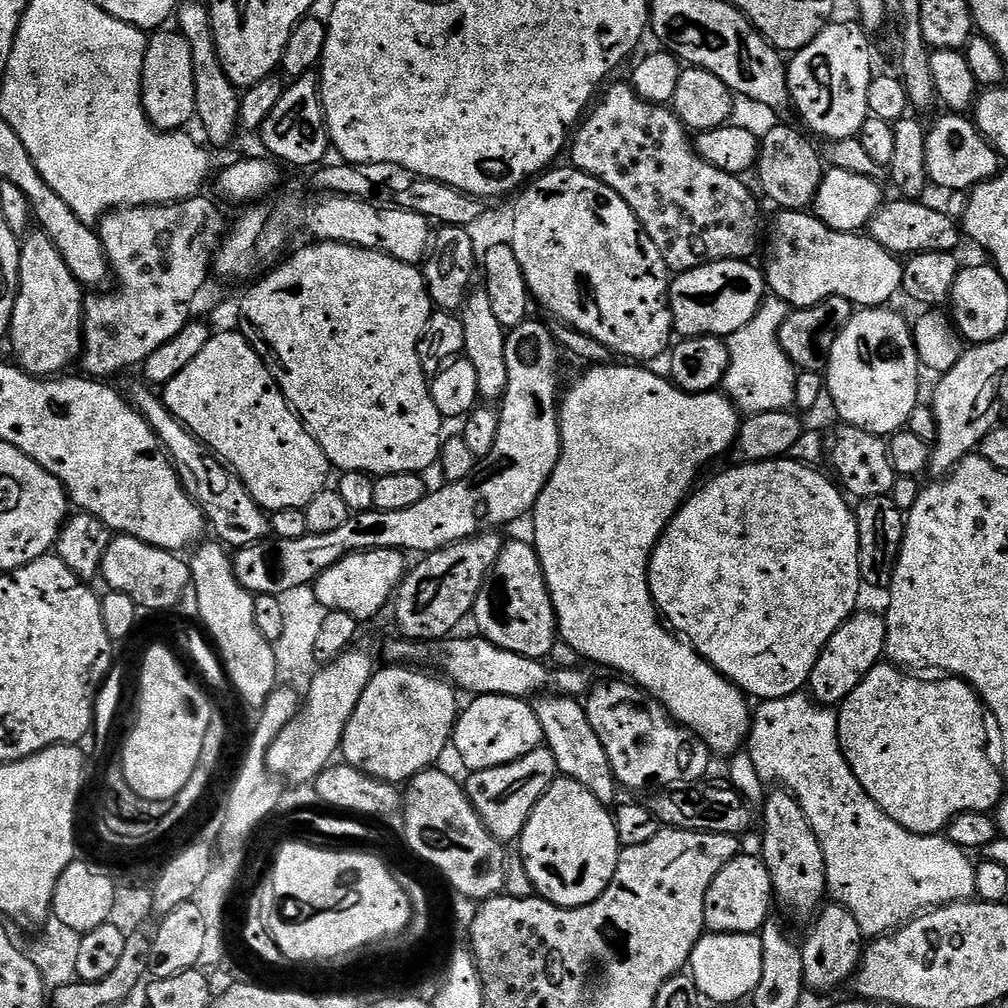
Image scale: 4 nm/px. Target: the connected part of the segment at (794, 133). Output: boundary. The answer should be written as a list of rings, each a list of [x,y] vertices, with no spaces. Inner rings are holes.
[[[780,124],[760,136],[760,157],[756,160],[754,176],[761,182],[761,193],[768,195],[780,210],[811,209],[826,171],[818,148],[807,140],[809,137],[799,127],[796,128]]]

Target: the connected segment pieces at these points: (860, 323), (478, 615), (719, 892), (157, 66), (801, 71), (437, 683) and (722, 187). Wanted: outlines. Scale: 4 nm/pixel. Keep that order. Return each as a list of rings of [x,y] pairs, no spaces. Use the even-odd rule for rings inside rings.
[[[876,307],[876,308],[865,308],[863,310],[857,311],[853,315],[852,319],[849,320],[848,324],[844,329],[837,334],[834,338],[834,346],[830,350],[828,355],[828,367],[826,369],[826,392],[830,397],[832,396],[832,404],[836,407],[836,412],[841,416],[841,421],[844,424],[849,424],[850,426],[858,426],[858,430],[866,430],[870,434],[875,436],[889,437],[894,432],[899,432],[901,429],[907,425],[910,414],[914,414],[914,410],[921,403],[920,400],[920,372],[922,373],[922,365],[920,362],[920,355],[916,350],[916,343],[912,338],[913,325],[908,324],[899,316],[896,312],[891,312],[892,308]]]
[[[509,539],[504,545],[502,554],[498,554],[496,567],[490,573],[490,583],[480,591],[474,609],[474,621],[479,635],[494,642],[502,650],[510,650],[514,654],[522,654],[526,658],[544,660],[551,657],[552,648],[558,639],[558,621],[552,605],[552,595],[548,592],[548,583],[540,565],[540,555],[535,547],[524,540]]]
[[[735,856],[729,864],[722,869],[710,882],[710,890],[706,890],[704,899],[704,926],[709,933],[725,932],[728,936],[748,936],[759,933],[764,924],[770,919],[768,912],[774,908],[774,893],[772,890],[772,879],[766,870],[763,859],[758,856]]]
[[[156,30],[148,36],[142,66],[142,102],[148,120],[162,132],[187,129],[196,114],[194,102],[194,62],[190,62],[190,42],[179,30]]]
[[[856,22],[836,23],[829,23],[786,64],[790,104],[793,109],[796,107],[800,115],[799,123],[809,133],[817,132],[825,136],[823,139],[828,142],[859,137],[869,117],[866,90],[870,88],[874,75],[869,33]]]
[[[384,666],[381,669],[381,672],[380,669],[373,671],[366,690],[362,690],[362,698],[358,698],[358,706],[354,706],[354,714],[340,743],[340,752],[343,763],[357,768],[362,774],[400,786],[418,773],[439,765],[440,755],[447,748],[449,751],[458,719],[458,692],[447,679],[439,675],[427,676],[424,673],[427,671],[417,670],[412,666]]]
[[[631,83],[611,84],[607,85],[607,88],[609,87],[608,93],[604,97],[601,95],[595,101],[594,107],[583,117],[582,123],[575,129],[574,135],[571,137],[571,167],[577,168],[580,172],[590,174],[594,178],[598,178],[606,186],[610,186],[610,190],[614,190],[614,194],[618,194],[623,198],[626,206],[630,206],[630,210],[634,210],[634,214],[638,218],[638,222],[644,227],[644,232],[650,238],[650,242],[654,242],[654,246],[658,246],[658,254],[662,254],[666,266],[673,273],[689,272],[698,266],[713,264],[719,260],[748,260],[751,257],[751,252],[756,248],[756,239],[760,236],[760,204],[756,201],[758,199],[750,191],[747,183],[741,177],[726,174],[722,170],[710,166],[710,162],[702,159],[697,154],[693,141],[690,139],[689,129],[685,128],[683,122],[676,117],[676,113],[671,107],[646,102],[635,92]]]

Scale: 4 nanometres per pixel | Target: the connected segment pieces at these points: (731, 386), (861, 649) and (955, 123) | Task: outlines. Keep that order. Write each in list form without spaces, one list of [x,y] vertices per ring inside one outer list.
[[[769,295],[760,304],[758,314],[754,314],[754,318],[750,318],[742,330],[727,339],[731,352],[730,366],[722,386],[725,395],[737,409],[747,415],[785,411],[793,405],[798,372],[782,351],[779,339],[782,322],[786,322],[789,311],[787,302]]]
[[[863,610],[853,612],[845,624],[838,626],[828,645],[820,651],[818,662],[806,685],[812,699],[825,706],[843,704],[858,682],[862,682],[862,678],[866,678],[866,674],[870,674],[870,670],[881,663],[886,652],[884,643],[887,633],[888,625],[883,615],[875,616]]]
[[[943,114],[927,129],[926,170],[933,185],[948,192],[964,192],[991,180],[1002,167],[1002,157],[982,138],[975,123],[964,114]]]

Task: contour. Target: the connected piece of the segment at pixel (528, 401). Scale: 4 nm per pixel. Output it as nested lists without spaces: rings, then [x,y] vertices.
[[[529,318],[517,328],[511,329],[506,338],[508,385],[498,408],[498,438],[494,440],[494,450],[490,450],[490,454],[486,454],[477,463],[468,477],[453,484],[445,483],[437,492],[436,489],[429,491],[428,495],[422,498],[422,502],[408,507],[407,510],[358,512],[349,515],[348,521],[339,530],[330,530],[330,534],[309,532],[307,536],[293,540],[265,538],[260,543],[241,548],[232,556],[232,569],[238,582],[247,592],[256,596],[280,596],[286,593],[286,590],[297,589],[298,586],[315,585],[326,569],[334,566],[334,562],[349,556],[351,552],[395,548],[408,554],[427,554],[468,540],[471,536],[479,536],[482,532],[503,529],[503,524],[512,524],[519,516],[527,517],[535,508],[546,482],[550,482],[550,474],[554,474],[554,466],[558,466],[560,457],[560,356],[562,357],[562,352],[556,343],[555,335],[550,328],[539,324],[535,318]]]

